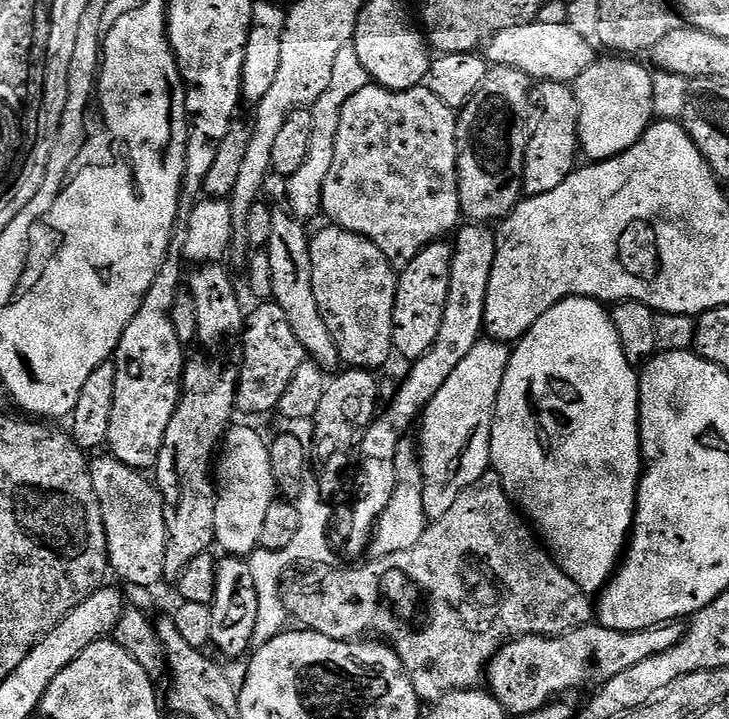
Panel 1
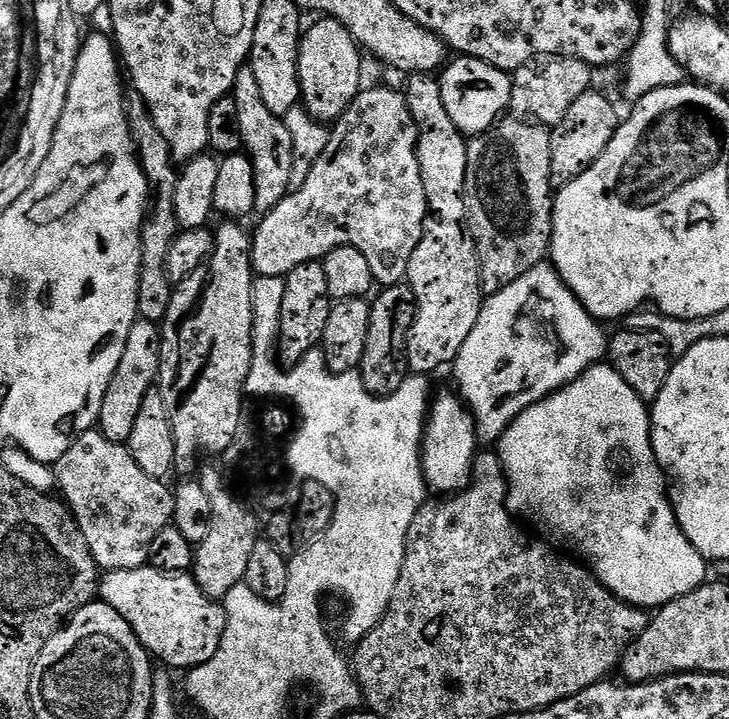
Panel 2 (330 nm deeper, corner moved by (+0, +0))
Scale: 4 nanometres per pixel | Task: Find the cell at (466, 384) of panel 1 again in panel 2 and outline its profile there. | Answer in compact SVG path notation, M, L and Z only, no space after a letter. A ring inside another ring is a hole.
M548 262L534 266L534 270L526 270L522 278L491 293L481 303L478 322L474 322L470 338L462 342L462 350L458 350L454 365L456 384L460 387L458 395L475 421L477 437L488 443L485 445L495 445L527 408L542 402L559 388L573 384L586 369L601 363L608 351L609 337L604 336L600 328L603 328L601 321L592 319L582 302L578 302L576 295L565 286Z

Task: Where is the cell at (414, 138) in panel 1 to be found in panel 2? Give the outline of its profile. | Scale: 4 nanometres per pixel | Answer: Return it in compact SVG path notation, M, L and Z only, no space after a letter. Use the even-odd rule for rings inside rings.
M365 87L358 92L357 96L353 98L352 104L331 125L326 150L322 150L322 158L318 158L318 162L314 162L310 174L306 178L306 183L295 189L282 202L278 202L278 206L274 206L274 210L263 213L261 220L264 221L257 226L256 236L254 232L251 237L252 251L250 255L256 276L284 278L287 277L289 272L293 272L298 266L302 266L306 262L311 260L323 261L324 257L329 252L333 252L335 248L353 248L363 254L366 262L370 262L372 278L377 285L398 284L407 277L410 258L414 254L414 250L418 250L418 242L422 238L422 230L424 229L424 220L428 217L426 190L422 186L422 170L418 166L418 154L416 153L416 123L410 114L410 106L406 102L403 91L396 89L395 92L392 88L367 88Z

